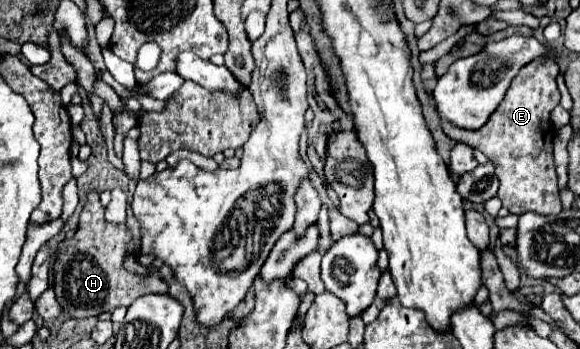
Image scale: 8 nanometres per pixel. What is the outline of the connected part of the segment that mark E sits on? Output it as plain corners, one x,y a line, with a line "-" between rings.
540,57
522,67
510,85
510,97
504,97
498,109
490,115
486,125
480,129
462,131
452,123
442,121
442,129
448,137
464,141
466,145
480,149
494,165
496,177
500,179
498,197
502,205
516,215
534,211
538,215
558,215
560,195
556,187
556,171
552,159
552,139
554,127
550,133
550,111
560,103
560,91
556,85
558,65

